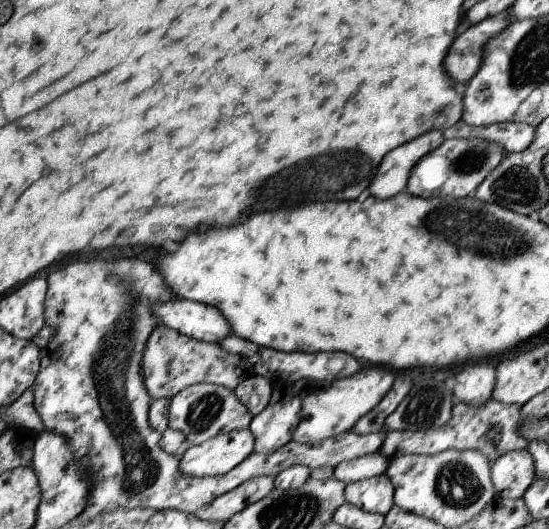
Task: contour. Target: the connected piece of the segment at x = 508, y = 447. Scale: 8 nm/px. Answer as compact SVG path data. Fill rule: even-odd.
M490 399L484 406L475 409L470 405L459 403L453 408L451 420L438 431L390 431L385 433L384 444L378 450L391 460L402 455L433 455L446 449L461 451L480 451L493 464L503 454L527 450L529 442L517 435L517 420L522 407Z

